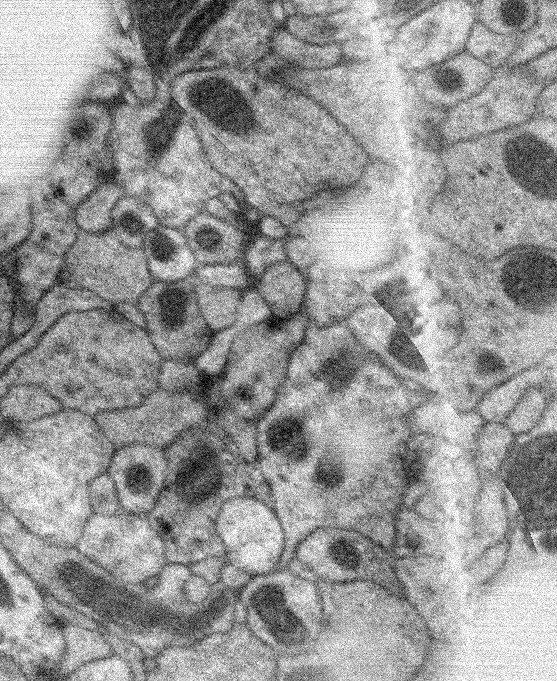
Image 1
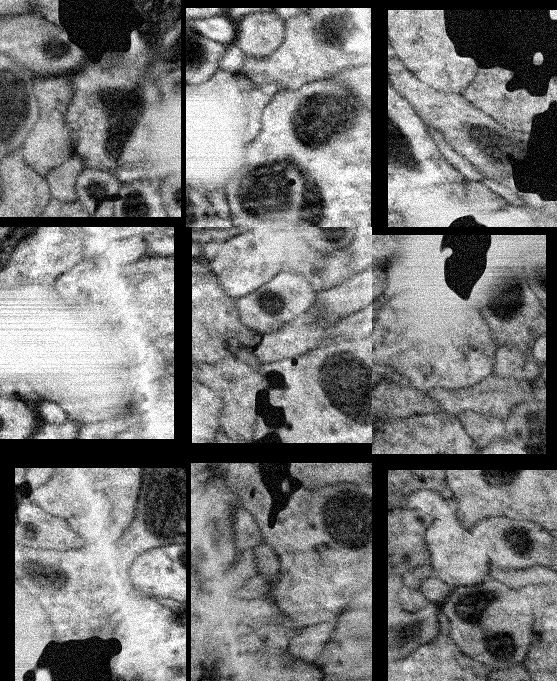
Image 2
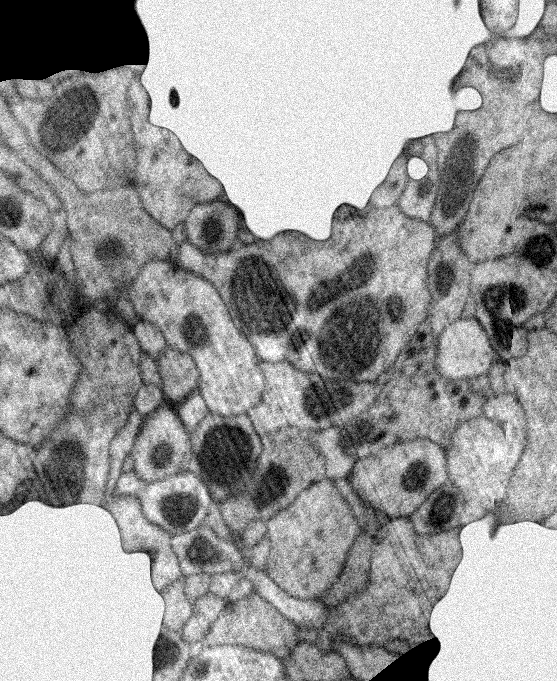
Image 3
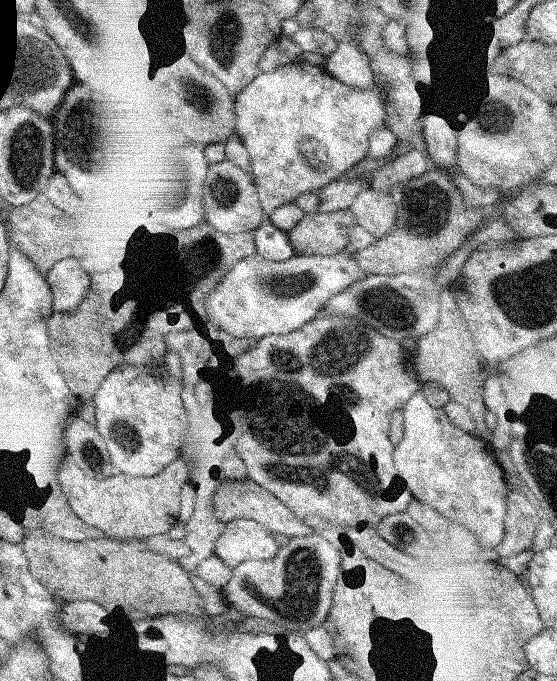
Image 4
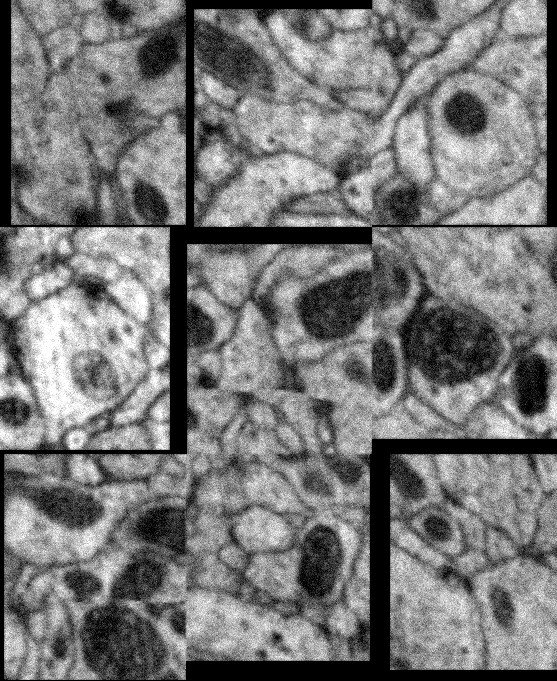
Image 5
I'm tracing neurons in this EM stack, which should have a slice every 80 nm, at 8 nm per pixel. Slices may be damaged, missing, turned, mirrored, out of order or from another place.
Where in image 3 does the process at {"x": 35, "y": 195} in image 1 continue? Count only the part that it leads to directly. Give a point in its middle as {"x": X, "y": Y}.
{"x": 208, "y": 606}

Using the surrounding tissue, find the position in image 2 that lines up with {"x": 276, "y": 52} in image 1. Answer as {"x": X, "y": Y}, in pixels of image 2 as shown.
{"x": 78, "y": 269}

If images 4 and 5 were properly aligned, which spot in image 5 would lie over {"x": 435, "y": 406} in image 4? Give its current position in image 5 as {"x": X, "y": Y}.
{"x": 267, "y": 425}

